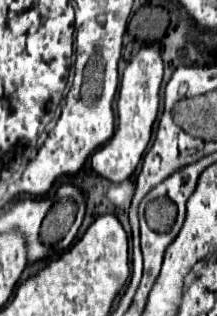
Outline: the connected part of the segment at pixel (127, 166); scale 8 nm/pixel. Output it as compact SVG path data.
M144 44L140 52L134 52L132 58L126 62L126 68L122 72L120 80L120 90L118 90L118 126L114 136L94 152L92 156L92 168L112 180L112 182L122 182L130 178L138 162L142 160L142 154L150 142L150 132L152 124L158 114L158 102L160 102L160 84L162 84L162 56L160 50L154 44Z

